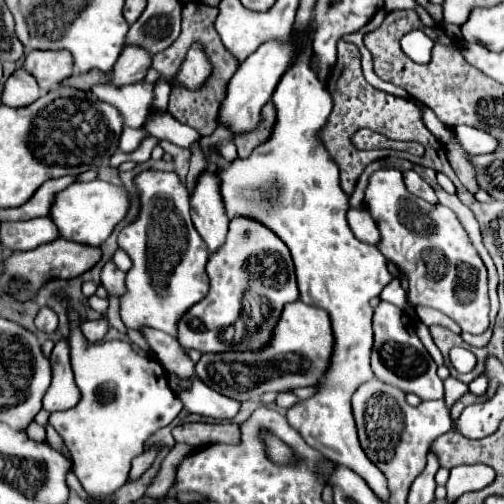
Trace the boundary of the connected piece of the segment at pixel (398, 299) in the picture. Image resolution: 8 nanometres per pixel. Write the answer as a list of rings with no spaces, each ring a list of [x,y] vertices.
[[[394,278],[390,284],[386,284],[386,286],[384,286],[384,290],[382,290],[380,298],[382,298],[382,300],[386,300],[386,302],[390,302],[390,304],[394,304],[394,306],[398,306],[398,308],[400,308],[400,310],[404,310],[408,316],[414,316],[414,310],[408,306],[406,292],[404,292],[404,288],[400,286],[400,282],[398,282],[396,278]]]

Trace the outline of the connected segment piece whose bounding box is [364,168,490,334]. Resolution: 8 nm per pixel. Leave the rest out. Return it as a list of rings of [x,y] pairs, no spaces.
[[[378,170],[370,176],[364,204],[380,230],[380,252],[410,274],[408,300],[450,316],[462,332],[482,334],[488,328],[488,276],[486,266],[468,240],[456,214],[442,204],[428,204],[410,196],[400,170]]]

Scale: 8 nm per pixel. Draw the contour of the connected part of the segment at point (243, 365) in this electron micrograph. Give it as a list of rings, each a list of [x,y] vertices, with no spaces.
[[[296,300],[284,306],[272,338],[264,348],[202,354],[196,364],[196,376],[206,386],[232,400],[260,400],[260,396],[266,392],[284,392],[300,386],[316,386],[328,368],[332,344],[334,338],[328,312]]]

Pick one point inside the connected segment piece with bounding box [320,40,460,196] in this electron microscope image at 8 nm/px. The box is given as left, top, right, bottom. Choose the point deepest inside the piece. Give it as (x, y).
(357, 105)

